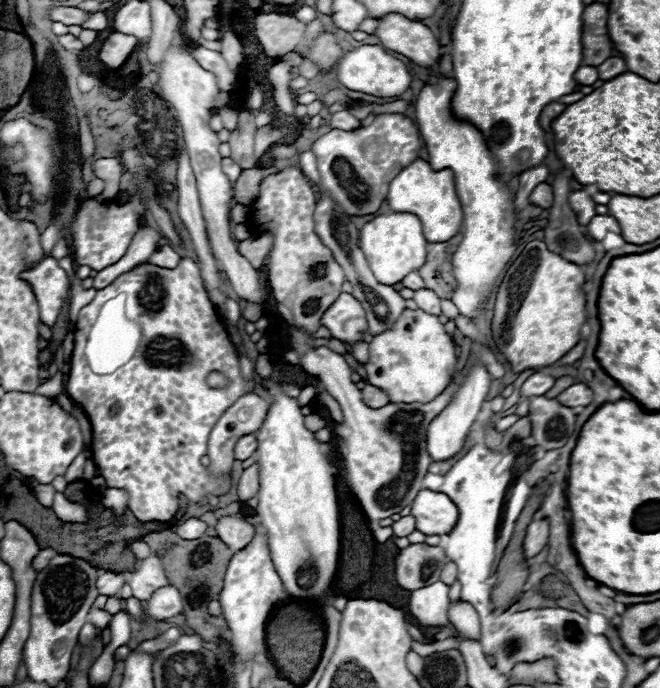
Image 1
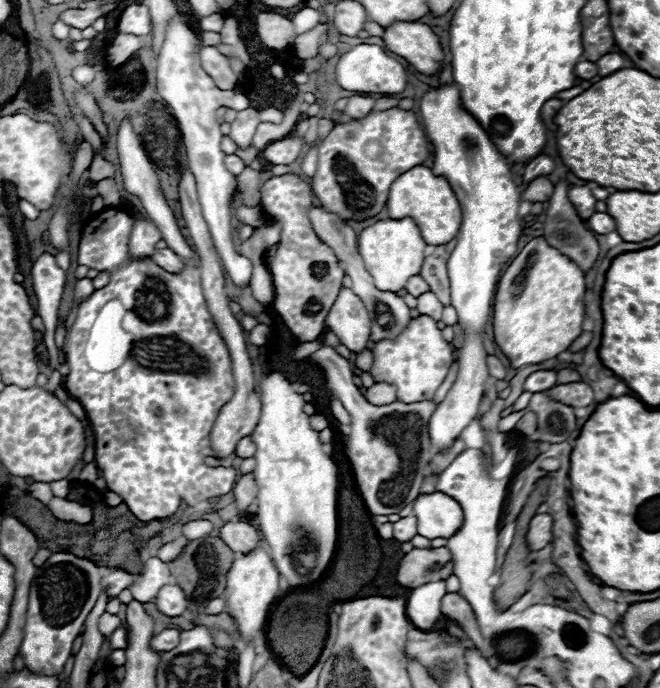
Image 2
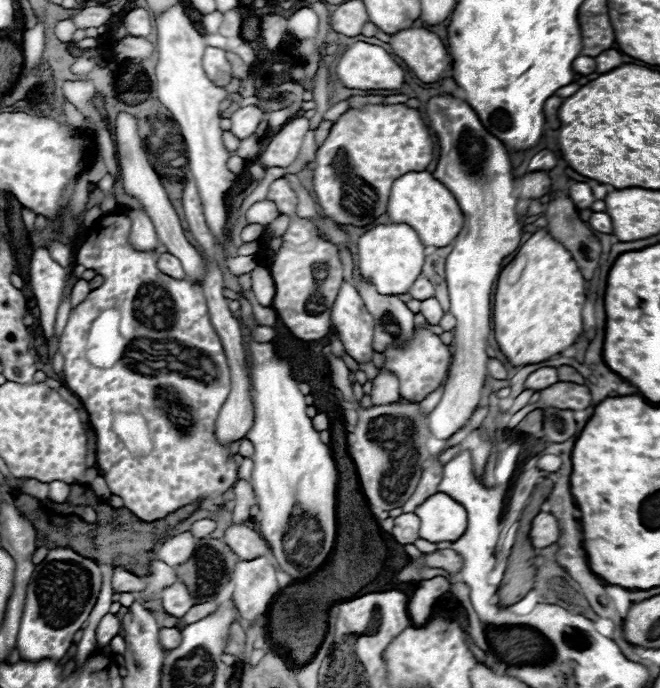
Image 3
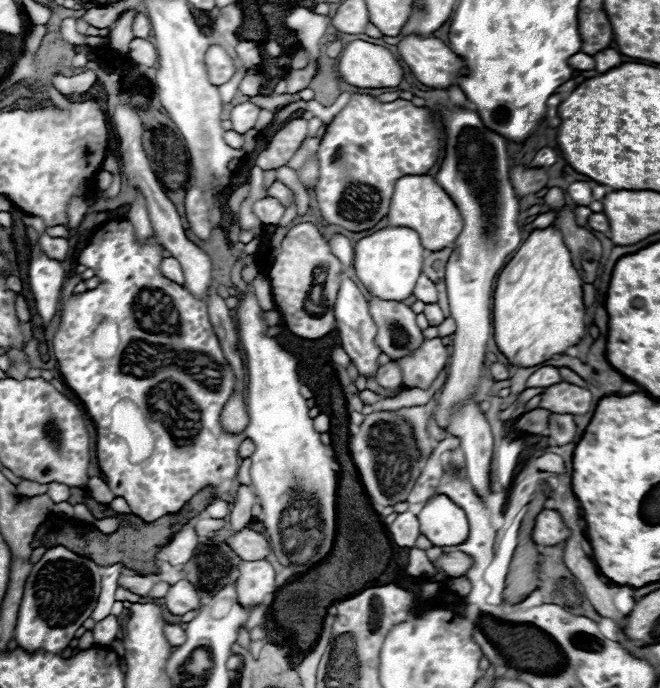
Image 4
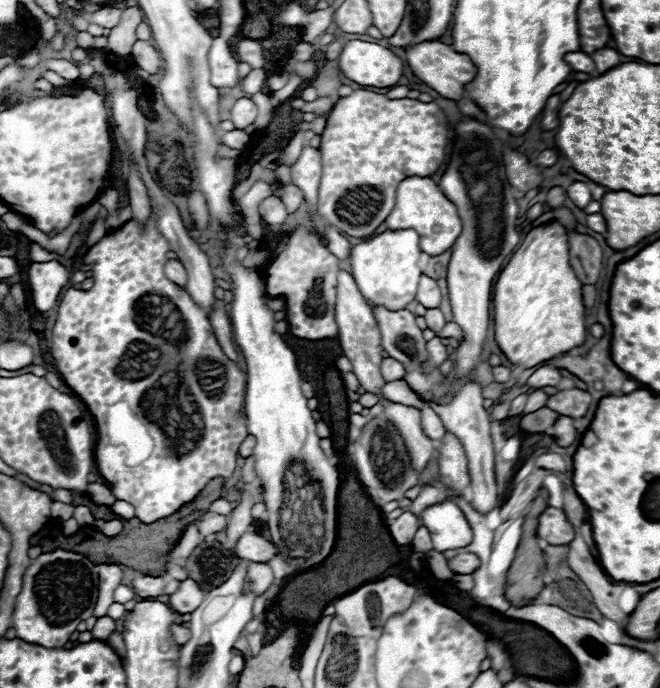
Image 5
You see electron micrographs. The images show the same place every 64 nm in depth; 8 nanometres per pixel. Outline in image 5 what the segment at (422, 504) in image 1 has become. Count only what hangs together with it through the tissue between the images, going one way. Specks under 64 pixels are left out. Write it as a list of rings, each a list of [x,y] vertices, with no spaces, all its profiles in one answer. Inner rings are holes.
[[[440,502],[422,512],[422,524],[430,530],[434,550],[446,552],[472,542],[472,528],[454,502]]]

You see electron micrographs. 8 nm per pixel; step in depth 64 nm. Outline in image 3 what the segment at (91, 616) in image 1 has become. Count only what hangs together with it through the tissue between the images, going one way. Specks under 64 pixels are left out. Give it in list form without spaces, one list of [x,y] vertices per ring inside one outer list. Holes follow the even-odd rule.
[[[111,613],[106,614],[106,616],[100,620],[98,628],[96,628],[96,640],[98,640],[98,644],[100,644],[100,646],[110,644],[110,640],[120,632],[120,628],[122,628],[122,624],[120,624],[118,616],[114,616],[114,614]]]

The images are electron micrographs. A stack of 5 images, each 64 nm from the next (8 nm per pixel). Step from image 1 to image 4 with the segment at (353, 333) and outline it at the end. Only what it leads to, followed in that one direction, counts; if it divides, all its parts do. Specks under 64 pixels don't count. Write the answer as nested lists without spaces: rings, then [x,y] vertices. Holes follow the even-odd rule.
[[[346,274],[340,280],[338,298],[336,298],[336,304],[334,304],[334,318],[338,322],[336,330],[338,330],[338,336],[340,336],[340,344],[346,350],[346,354],[350,356],[352,364],[358,368],[358,374],[362,374],[364,378],[376,376],[378,356],[382,354],[382,350],[374,342],[374,338],[376,338],[376,324],[374,324],[374,320],[370,316],[366,296],[360,292],[356,282],[352,278],[348,278]]]

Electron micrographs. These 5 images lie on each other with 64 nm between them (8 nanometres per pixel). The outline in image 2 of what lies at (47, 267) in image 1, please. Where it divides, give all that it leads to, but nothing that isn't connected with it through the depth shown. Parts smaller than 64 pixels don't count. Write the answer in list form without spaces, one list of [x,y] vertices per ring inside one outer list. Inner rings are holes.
[[[44,252],[36,258],[36,262],[32,264],[32,288],[34,288],[34,294],[36,294],[36,300],[38,300],[38,316],[42,318],[44,322],[44,344],[49,353],[49,366],[53,370],[61,370],[60,372],[66,376],[67,371],[63,370],[63,365],[58,363],[58,348],[55,343],[55,329],[56,322],[58,322],[58,308],[60,308],[60,300],[62,300],[62,292],[64,292],[64,284],[66,284],[66,272],[56,264],[54,256]]]

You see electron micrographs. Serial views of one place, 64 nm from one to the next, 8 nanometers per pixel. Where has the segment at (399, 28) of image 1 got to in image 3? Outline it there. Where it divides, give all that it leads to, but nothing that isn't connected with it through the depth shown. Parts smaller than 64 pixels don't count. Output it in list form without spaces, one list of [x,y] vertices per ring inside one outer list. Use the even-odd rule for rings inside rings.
[[[426,28],[400,30],[390,36],[390,46],[426,84],[440,82],[452,74],[452,56],[442,40]]]

